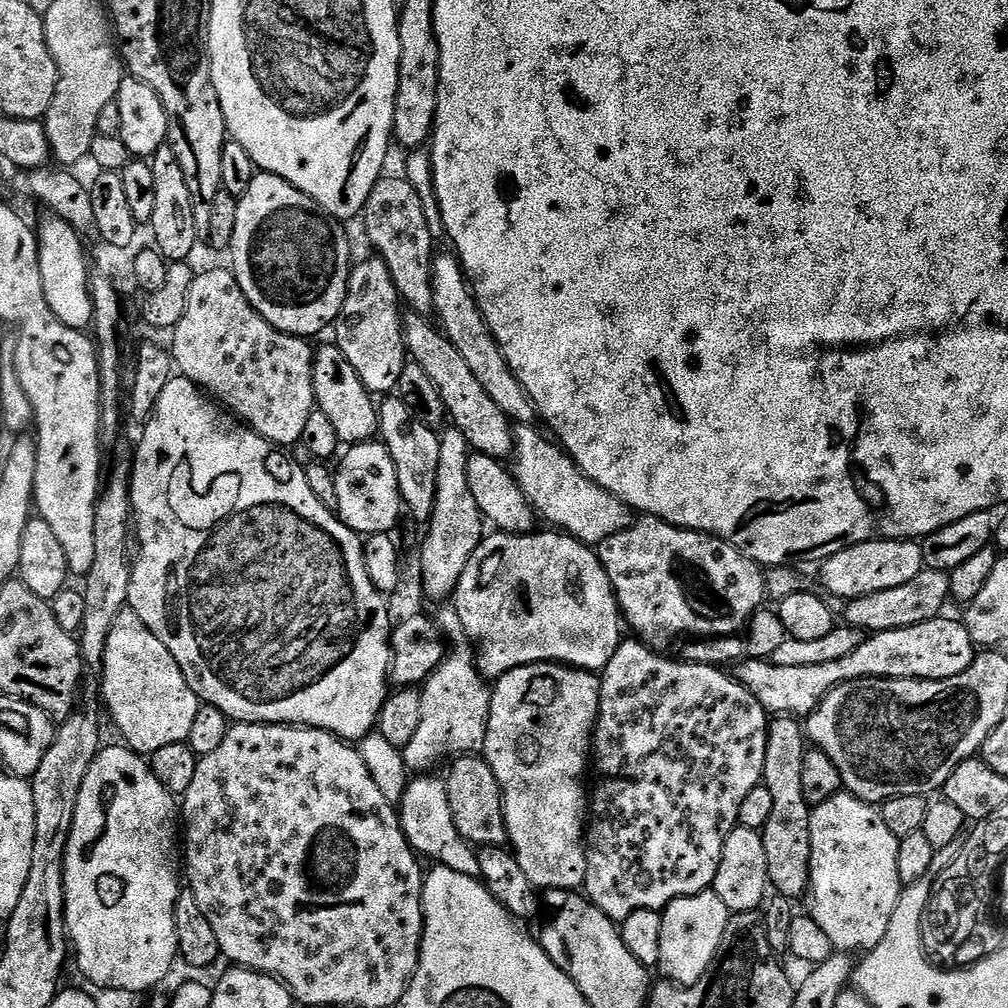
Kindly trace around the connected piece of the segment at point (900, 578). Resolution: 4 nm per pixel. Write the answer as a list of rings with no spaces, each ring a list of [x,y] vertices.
[[[867,540],[843,548],[838,554],[827,557],[823,563],[820,568],[820,580],[825,588],[823,591],[829,597],[837,596],[840,602],[857,600],[866,594],[878,594],[878,590],[894,590],[894,586],[910,582],[910,578],[925,569],[924,555],[916,540]]]

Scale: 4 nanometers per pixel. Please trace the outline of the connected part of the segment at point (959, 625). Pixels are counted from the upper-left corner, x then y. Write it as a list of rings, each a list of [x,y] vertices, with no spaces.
[[[944,619],[869,635],[854,654],[846,654],[846,658],[838,658],[838,662],[822,662],[819,666],[778,666],[767,660],[744,658],[735,665],[734,679],[750,690],[768,713],[807,718],[832,688],[846,682],[954,678],[976,661],[978,646],[963,622]]]

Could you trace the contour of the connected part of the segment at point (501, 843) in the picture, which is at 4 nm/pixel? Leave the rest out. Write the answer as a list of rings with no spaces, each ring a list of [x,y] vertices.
[[[461,754],[451,764],[446,783],[450,810],[454,814],[454,826],[458,834],[477,849],[505,847],[508,844],[508,831],[504,817],[504,795],[500,793],[500,783],[494,770],[480,754]]]

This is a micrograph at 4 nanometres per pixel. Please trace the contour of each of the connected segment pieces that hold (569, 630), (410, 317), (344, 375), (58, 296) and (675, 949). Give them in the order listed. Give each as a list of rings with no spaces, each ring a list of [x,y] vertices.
[[[496,530],[485,535],[484,541],[478,546],[478,550],[474,550],[470,562],[466,562],[466,570],[462,570],[462,578],[456,587],[454,597],[456,613],[462,622],[464,633],[468,635],[469,640],[474,645],[476,667],[480,669],[484,679],[489,682],[499,680],[507,672],[523,664],[546,664],[549,662],[567,664],[570,668],[585,668],[587,672],[600,674],[603,673],[604,667],[610,662],[610,658],[614,658],[618,646],[622,643],[622,635],[620,636],[620,628],[622,629],[620,603],[617,602],[616,595],[612,592],[612,583],[602,566],[599,555],[589,545],[583,544],[581,540],[576,540],[573,536],[559,530],[540,531],[533,530],[527,534],[517,534]]]
[[[408,310],[403,313],[403,334],[411,363],[422,366],[422,370],[426,370],[430,377],[430,382],[438,386],[438,394],[442,394],[447,419],[451,427],[466,434],[469,449],[473,453],[498,461],[503,461],[504,456],[511,457],[514,452],[513,425],[506,418],[506,414],[498,410],[498,405],[491,400],[490,394],[482,390],[478,378],[470,374],[470,365],[466,363],[466,358],[458,354],[458,350],[443,331],[429,317]]]
[[[329,342],[321,348],[315,349],[316,361],[314,362],[314,394],[316,407],[334,426],[338,433],[341,445],[369,443],[377,435],[380,427],[380,414],[377,401],[363,384],[362,379],[355,373],[350,361],[337,348],[335,343]]]
[[[51,214],[38,224],[40,250],[40,287],[46,294],[50,310],[63,324],[81,330],[92,323],[92,290],[88,276],[88,260],[84,257],[84,244],[78,233],[60,217]]]
[[[715,890],[683,896],[670,902],[662,912],[662,952],[658,972],[665,981],[681,986],[698,982],[702,974],[718,956],[718,942],[726,934],[730,913],[726,902],[718,898]]]

